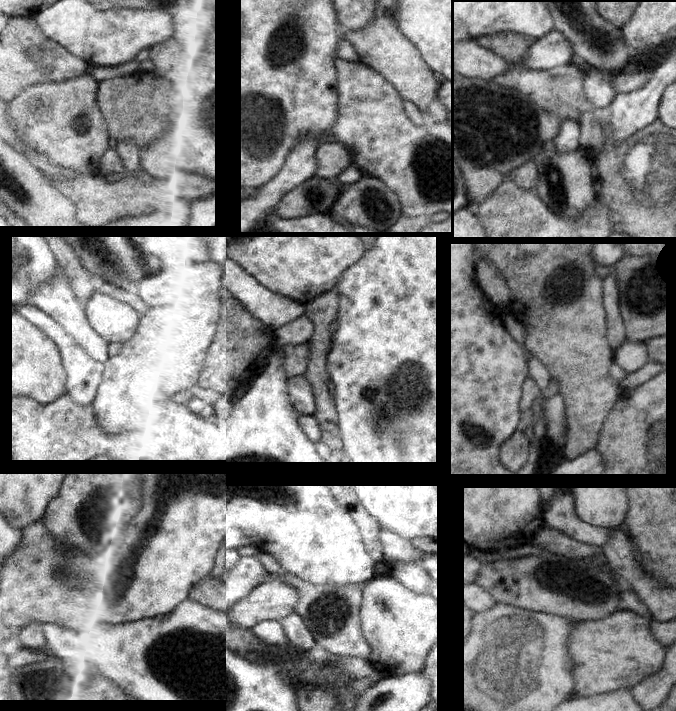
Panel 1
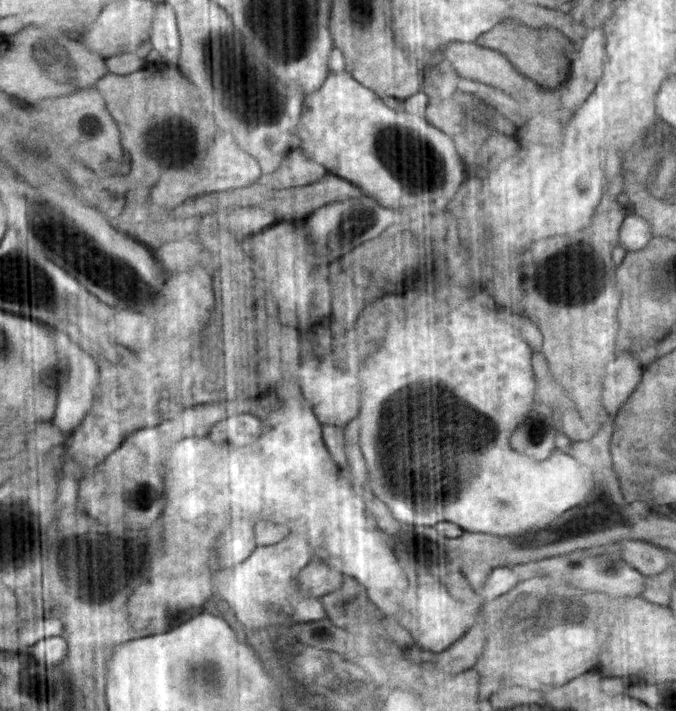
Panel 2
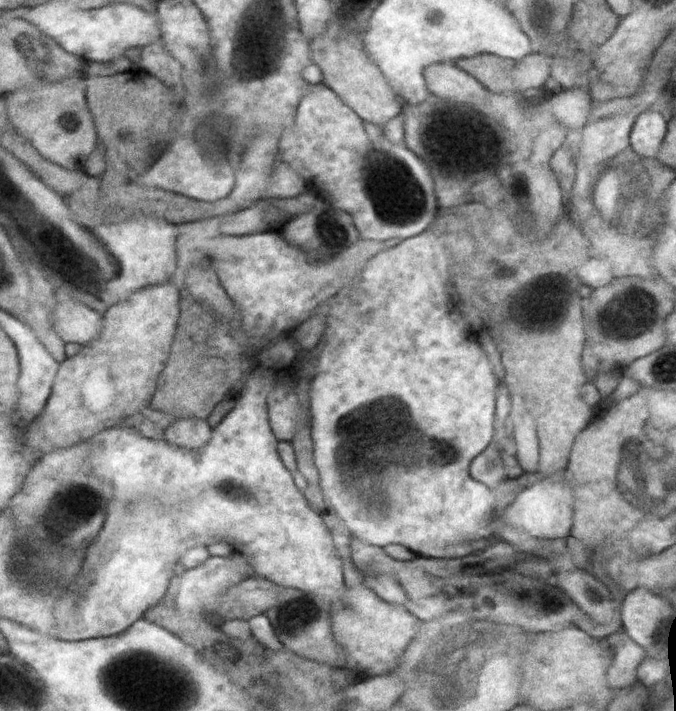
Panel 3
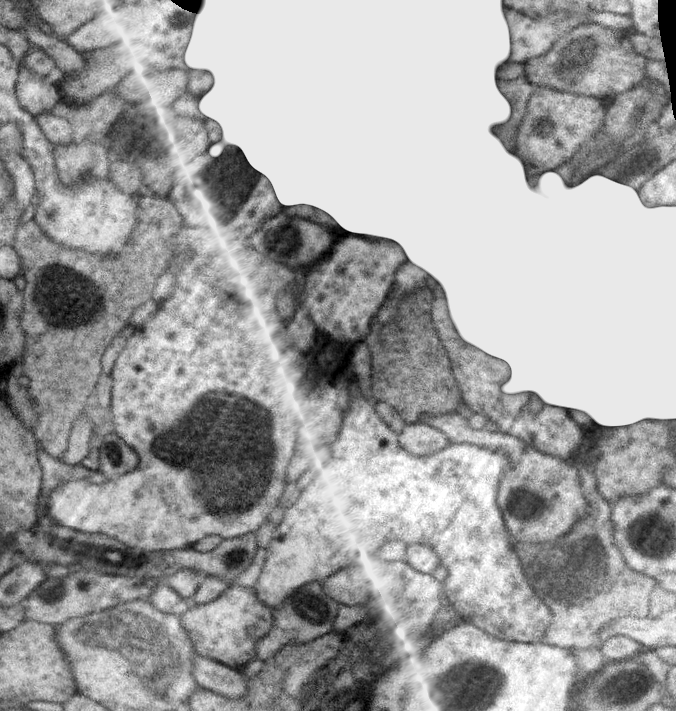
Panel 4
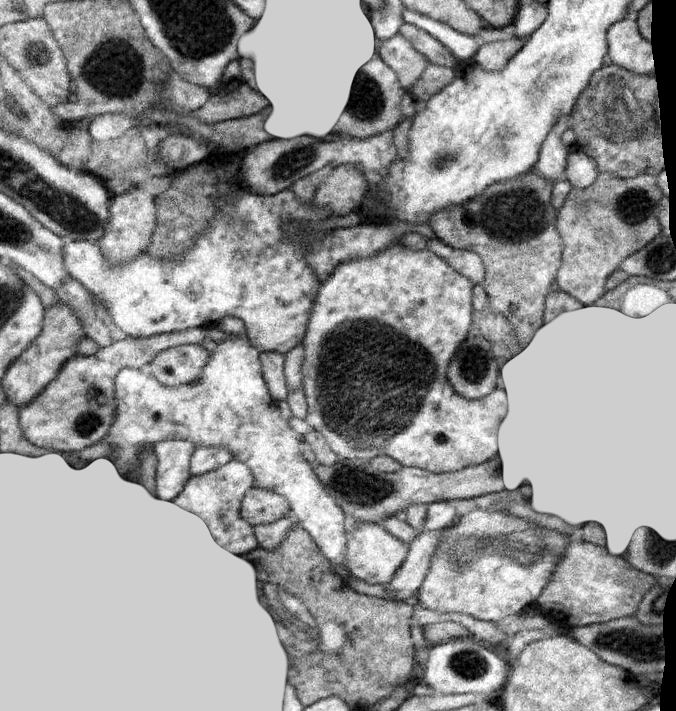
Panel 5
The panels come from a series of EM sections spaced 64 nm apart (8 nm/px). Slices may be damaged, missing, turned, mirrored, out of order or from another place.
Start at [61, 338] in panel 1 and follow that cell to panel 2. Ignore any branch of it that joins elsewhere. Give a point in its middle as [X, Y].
[76, 402]

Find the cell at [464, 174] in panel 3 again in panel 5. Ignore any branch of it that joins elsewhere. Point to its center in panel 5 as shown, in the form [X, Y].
[409, 63]

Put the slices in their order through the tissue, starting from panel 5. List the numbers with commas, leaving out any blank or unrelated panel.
5, 2, 4, 3, 1

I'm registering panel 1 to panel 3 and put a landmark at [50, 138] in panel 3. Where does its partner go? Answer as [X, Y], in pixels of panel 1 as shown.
[61, 142]

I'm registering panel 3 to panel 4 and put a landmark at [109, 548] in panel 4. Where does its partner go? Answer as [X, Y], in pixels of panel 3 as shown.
[496, 556]

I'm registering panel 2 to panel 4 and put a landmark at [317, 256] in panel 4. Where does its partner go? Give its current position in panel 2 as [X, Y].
[325, 237]

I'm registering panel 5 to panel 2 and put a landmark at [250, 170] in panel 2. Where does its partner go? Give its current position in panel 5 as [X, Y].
[196, 99]

